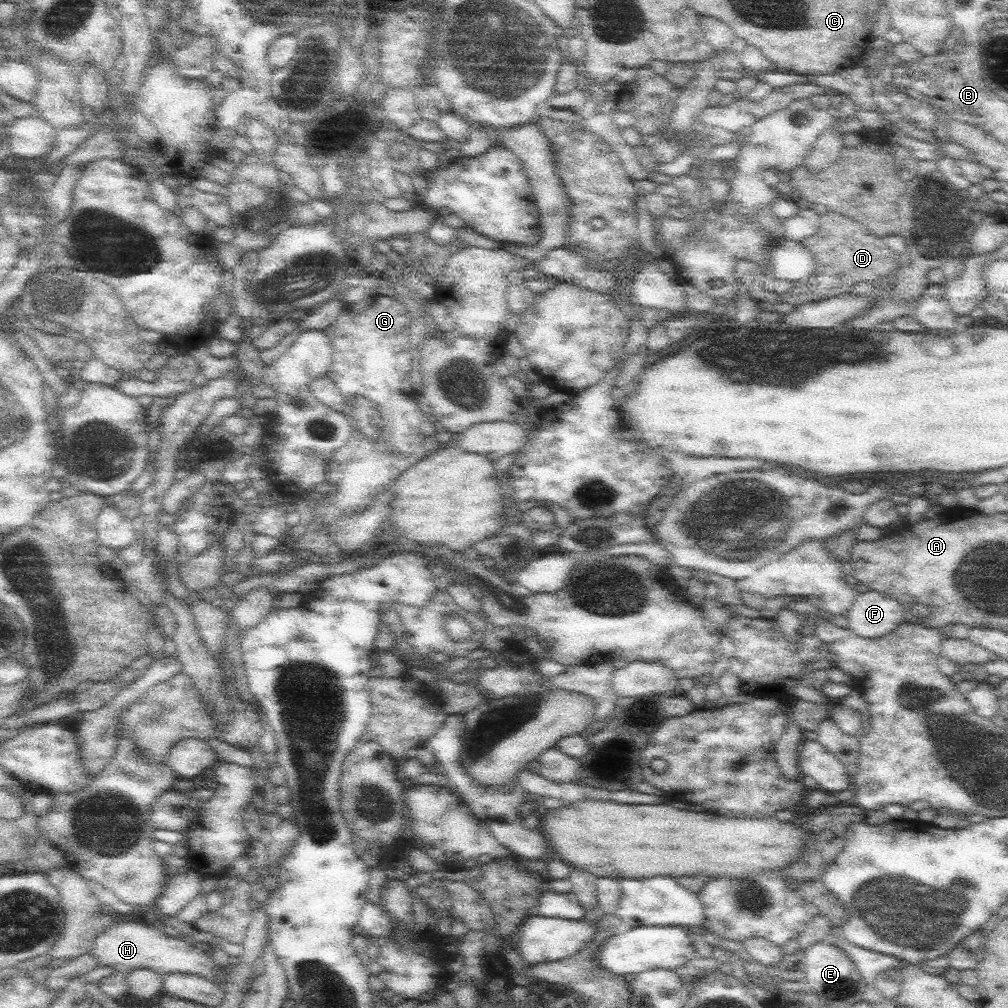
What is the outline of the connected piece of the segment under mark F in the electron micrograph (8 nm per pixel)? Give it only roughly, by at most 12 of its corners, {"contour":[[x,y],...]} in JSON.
{"contour":[[858,593],[845,618],[873,639],[906,621],[896,598]]}

